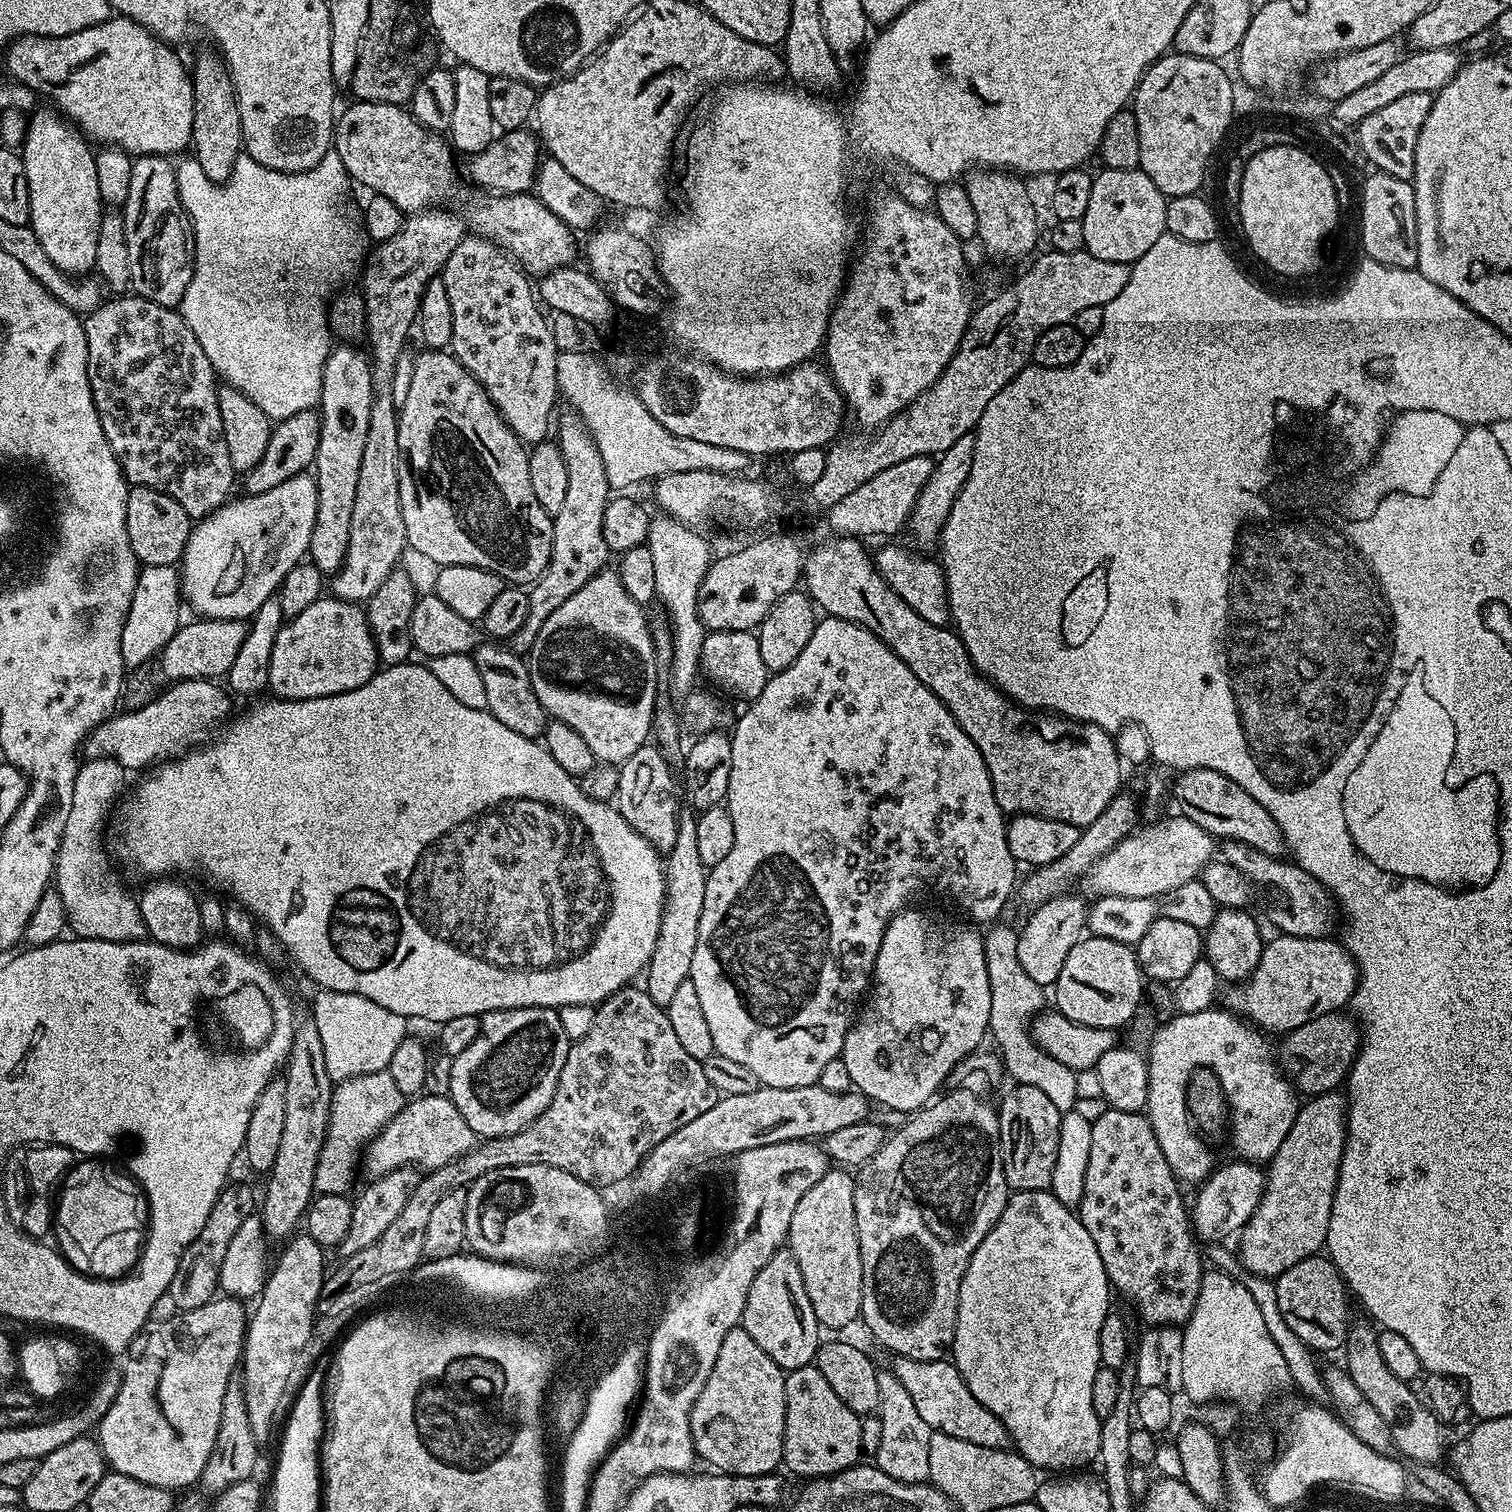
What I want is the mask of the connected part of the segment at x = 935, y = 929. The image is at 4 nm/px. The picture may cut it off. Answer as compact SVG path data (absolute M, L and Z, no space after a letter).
M913 906L905 907L893 918L882 936L882 946L878 946L876 964L872 967L870 991L849 1028L844 1039L842 1058L846 1062L846 1070L852 1079L852 1086L861 1096L868 1097L873 1105L881 1104L892 1112L915 1114L925 1107L941 1091L940 1087L949 1083L952 1072L965 1057L971 1056L981 1046L984 1036L989 1035L990 1022L990 978L986 974L986 954L984 953L984 937L979 927L968 924L951 924L948 920L935 920L924 912L919 912Z

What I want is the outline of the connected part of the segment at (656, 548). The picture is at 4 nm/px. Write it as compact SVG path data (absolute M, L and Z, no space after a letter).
M656 514L648 521L646 546L654 557L654 580L659 603L664 603L672 630L672 692L679 698L687 697L697 687L696 676L700 669L700 655L706 635L704 623L698 614L698 590L706 578L714 559L714 551L700 537L697 529L678 522L672 516Z

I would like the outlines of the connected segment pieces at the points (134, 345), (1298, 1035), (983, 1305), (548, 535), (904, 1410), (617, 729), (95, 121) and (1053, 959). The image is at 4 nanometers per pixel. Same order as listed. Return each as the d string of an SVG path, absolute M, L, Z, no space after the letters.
M120 294L116 300L105 299L94 311L83 317L84 333L86 334L86 346L88 347L88 377L90 378L90 390L94 398L94 406L98 410L98 418L102 422L102 430L106 434L106 442L110 450L120 463L120 469L128 479L129 485L146 486L154 490L162 490L162 494L170 494L182 510L193 518L209 516L214 510L218 510L223 504L228 503L232 492L232 479L237 479L238 474L232 469L230 462L230 450L226 450L226 434L222 434L222 414L218 410L218 377L212 368L210 358L206 358L206 350L194 338L190 326L180 315L179 311L166 306L158 306L158 302L150 302L146 298L135 294Z
M1343 1011L1327 1012L1325 1016L1306 1022L1306 1026L1283 1033L1280 1048L1278 1044L1279 1071L1292 1081L1297 1093L1305 1097L1335 1092L1347 1081L1348 1071L1360 1053L1361 1039L1362 1029L1351 1015Z
M1050 1190L1043 1192L1017 1192L1013 1191L1008 1197L1006 1206L994 1222L990 1234L982 1238L978 1250L970 1258L970 1266L966 1266L966 1274L962 1278L962 1286L958 1290L958 1318L954 1330L954 1342L950 1349L951 1363L962 1374L966 1386L970 1386L970 1394L990 1410L1006 1426L1011 1443L1015 1451L1027 1458L1033 1468L1043 1470L1048 1474L1064 1474L1069 1470L1080 1470L1097 1459L1100 1455L1100 1425L1098 1414L1094 1414L1094 1401L1090 1399L1094 1374L1102 1367L1098 1354L1098 1330L1102 1330L1102 1322L1107 1318L1110 1305L1108 1305L1108 1292L1110 1285L1106 1266L1102 1266L1102 1257L1098 1254L1098 1246L1094 1246L1094 1238L1090 1238L1086 1226L1082 1226L1079 1215L1073 1209L1058 1202Z
M424 350L421 353L416 356L414 378L410 381L410 391L406 394L406 406L398 410L398 498L402 506L402 522L406 526L408 548L428 560L433 560L436 566L446 564L474 566L493 572L509 585L531 586L543 576L550 562L553 517L549 516L546 510L542 510L538 498L534 498L534 490L530 486L529 449L524 441L514 434L514 430L510 430L510 426L486 394L484 387L456 361L451 351Z
M880 1370L877 1374L880 1387L880 1406L878 1415L882 1422L882 1442L874 1454L875 1467L880 1468L890 1478L907 1484L923 1484L930 1474L930 1438L932 1429L922 1422L918 1406L906 1386L890 1370Z
M619 571L599 572L586 586L582 586L582 590L578 590L578 594L566 598L566 602L562 602L546 622L542 622L534 646L526 653L530 682L545 713L580 734L600 764L623 764L634 750L649 743L653 731L658 669L650 616L644 612L647 611L634 602L626 592L626 586L622 586Z
M119 14L65 36L19 36L8 45L8 72L17 84L27 84L33 90L48 88L53 105L89 141L100 146L120 148L130 157L167 156L187 149L192 142L194 98L192 77L186 64L180 61L177 49L146 31L141 24Z
M1061 894L1031 909L1027 914L1028 921L1018 932L1018 962L1022 962L1022 970L1034 978L1041 986L1055 985L1058 974L1062 974L1062 962L1066 962L1066 954L1074 950L1074 946L1082 939L1088 922L1088 908L1076 896Z

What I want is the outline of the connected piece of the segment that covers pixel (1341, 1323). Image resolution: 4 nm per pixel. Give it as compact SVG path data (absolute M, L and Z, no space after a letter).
M1317 1254L1290 1266L1281 1276L1275 1277L1274 1283L1277 1288L1278 1305L1282 1310L1282 1317L1285 1318L1287 1326L1290 1326L1294 1334L1305 1343L1308 1348L1316 1354L1321 1352L1332 1352L1343 1349L1344 1343L1348 1341L1348 1330L1350 1319L1348 1320L1348 1300L1350 1293L1344 1279L1340 1277L1340 1272L1331 1262L1327 1255Z

